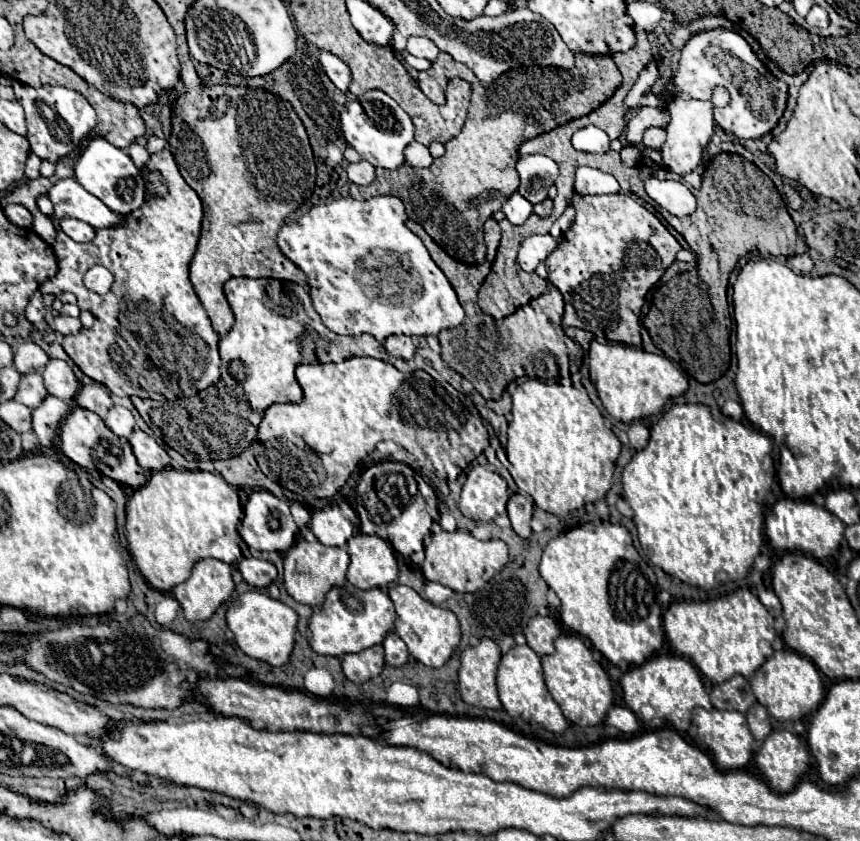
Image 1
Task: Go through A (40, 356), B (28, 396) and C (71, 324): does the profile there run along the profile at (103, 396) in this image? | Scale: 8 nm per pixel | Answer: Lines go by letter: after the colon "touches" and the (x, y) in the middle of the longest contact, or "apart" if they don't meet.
A: apart
B: apart
C: apart

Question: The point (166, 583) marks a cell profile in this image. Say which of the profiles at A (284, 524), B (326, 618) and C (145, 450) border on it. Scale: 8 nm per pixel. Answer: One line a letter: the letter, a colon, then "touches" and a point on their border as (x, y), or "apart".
A: touches (240, 521)
B: apart
C: touches (160, 469)

